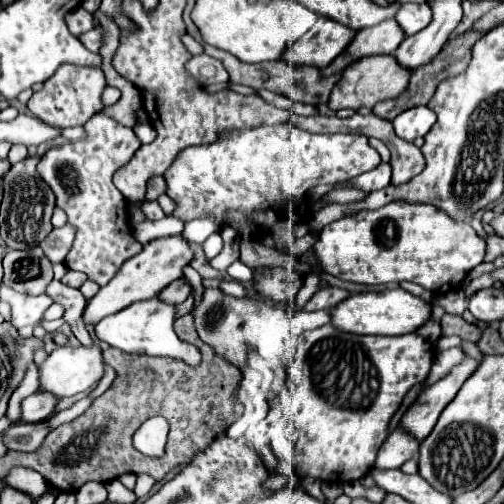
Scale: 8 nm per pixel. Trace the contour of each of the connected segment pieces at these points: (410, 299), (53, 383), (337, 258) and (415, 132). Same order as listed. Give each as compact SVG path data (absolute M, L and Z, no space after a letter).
M397 287L349 295L347 301L341 301L341 305L337 305L337 309L329 309L329 317L331 325L337 325L337 329L345 329L357 335L405 335L417 331L423 323L429 321L431 305Z
M97 345L93 347L57 347L39 367L39 387L61 399L89 391L101 377L103 377L103 357Z
M403 201L389 203L375 211L359 211L351 217L329 223L321 229L317 243L309 249L323 271L345 281L363 285L385 285L413 281L429 291L447 293L461 287L467 273L485 259L485 241L469 223L455 223L433 205L407 205Z
M421 105L401 113L401 117L393 121L393 129L399 139L413 141L415 137L425 137L425 133L433 127L433 123L435 123L435 113L429 107Z

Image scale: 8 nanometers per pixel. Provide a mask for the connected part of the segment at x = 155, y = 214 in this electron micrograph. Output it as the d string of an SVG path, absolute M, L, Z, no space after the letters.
M143 201L137 209L143 211L143 215L145 215L147 219L151 219L151 221L155 221L155 219L163 219L163 217L165 217L165 213L163 213L163 209L159 207L157 201Z

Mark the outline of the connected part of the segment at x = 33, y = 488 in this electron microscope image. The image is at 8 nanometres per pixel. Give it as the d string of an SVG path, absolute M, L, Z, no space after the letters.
M25 467L11 469L9 475L5 477L5 481L7 481L9 487L13 487L13 489L25 493L25 495L29 495L31 499L39 499L49 489L47 481L43 481L35 471L25 469Z

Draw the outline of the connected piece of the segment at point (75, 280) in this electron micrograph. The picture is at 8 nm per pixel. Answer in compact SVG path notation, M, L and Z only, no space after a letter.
M67 271L67 273L65 273L65 277L61 279L61 283L71 285L71 287L81 287L85 279L87 279L87 275L85 275L85 273L79 273L79 271Z

